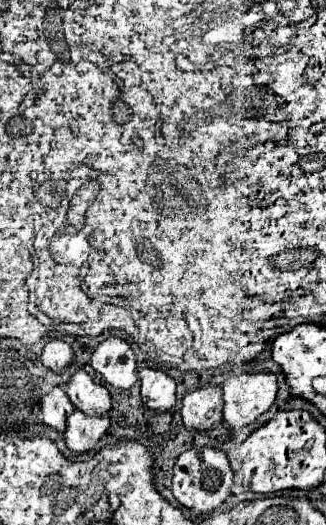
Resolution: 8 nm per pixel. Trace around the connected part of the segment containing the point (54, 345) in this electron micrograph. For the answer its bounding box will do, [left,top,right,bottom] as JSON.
[41,338,73,372]

